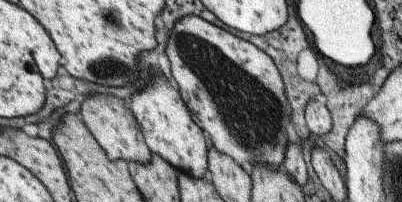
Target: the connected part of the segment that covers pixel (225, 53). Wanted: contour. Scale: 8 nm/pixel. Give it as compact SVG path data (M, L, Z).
M187 16L187 18L181 18L176 22L175 28L173 28L173 34L169 38L169 48L167 48L167 54L169 54L170 61L172 62L171 75L175 76L173 80L177 83L177 87L181 91L185 102L189 105L190 109L193 109L193 114L198 118L198 124L204 130L206 135L209 135L209 144L219 152L231 157L241 168L250 174L250 169L257 161L266 161L270 169L275 169L280 166L281 161L284 159L284 150L288 144L285 133L284 116L287 114L287 99L283 96L283 84L281 84L281 78L279 78L279 71L275 68L273 60L263 54L259 48L255 48L253 44L245 42L245 40L237 40L235 36L231 36L229 32L213 26L211 22L199 18L199 16Z

